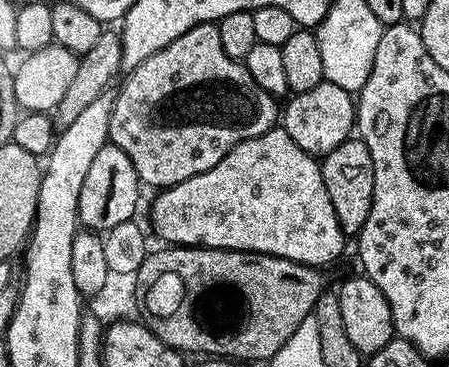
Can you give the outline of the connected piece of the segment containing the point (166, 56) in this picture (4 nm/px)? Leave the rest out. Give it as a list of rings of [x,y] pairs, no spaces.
[[[198,23],[189,33],[177,37],[177,41],[137,65],[126,78],[122,80],[119,95],[114,96],[109,139],[133,161],[140,184],[147,186],[148,183],[154,189],[172,187],[189,177],[197,177],[197,173],[213,169],[213,165],[241,141],[249,141],[249,137],[257,137],[276,126],[281,115],[280,104],[275,104],[278,103],[276,96],[265,93],[265,89],[249,77],[246,66],[221,49],[219,29],[214,23]]]

